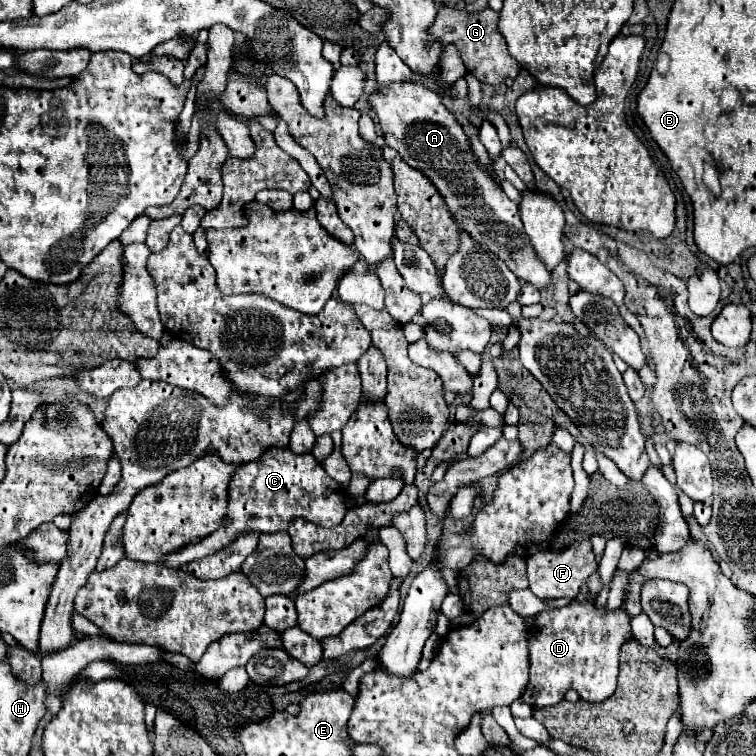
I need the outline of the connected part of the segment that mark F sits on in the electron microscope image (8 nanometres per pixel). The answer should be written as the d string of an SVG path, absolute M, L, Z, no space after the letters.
M589 540L573 542L573 544L565 546L565 548L561 548L559 552L553 552L551 548L547 548L547 550L537 552L537 554L527 558L529 588L541 600L577 598L579 588L587 582L587 578L595 572L595 568L597 568L597 560L595 560L595 554L591 550L591 542Z

